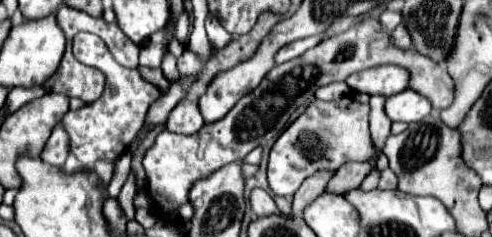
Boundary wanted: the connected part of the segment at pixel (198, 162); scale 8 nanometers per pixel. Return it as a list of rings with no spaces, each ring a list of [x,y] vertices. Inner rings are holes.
[[[368,17],[352,29],[320,41],[316,47],[308,49],[300,57],[276,65],[264,81],[244,95],[232,111],[210,125],[204,125],[198,133],[186,137],[170,131],[158,133],[154,145],[144,155],[144,169],[148,177],[148,191],[158,195],[168,203],[164,209],[170,221],[178,221],[178,209],[182,203],[188,203],[188,191],[194,181],[208,177],[212,171],[220,169],[230,161],[244,159],[254,147],[264,145],[266,141],[278,137],[290,123],[292,113],[314,99],[314,91],[332,81],[344,81],[348,75],[378,67],[378,65],[400,65],[410,69],[410,89],[426,97],[434,109],[446,109],[454,101],[454,81],[442,65],[434,65],[430,57],[414,53],[414,49],[400,49],[394,45],[390,33],[386,33],[378,17]]]

